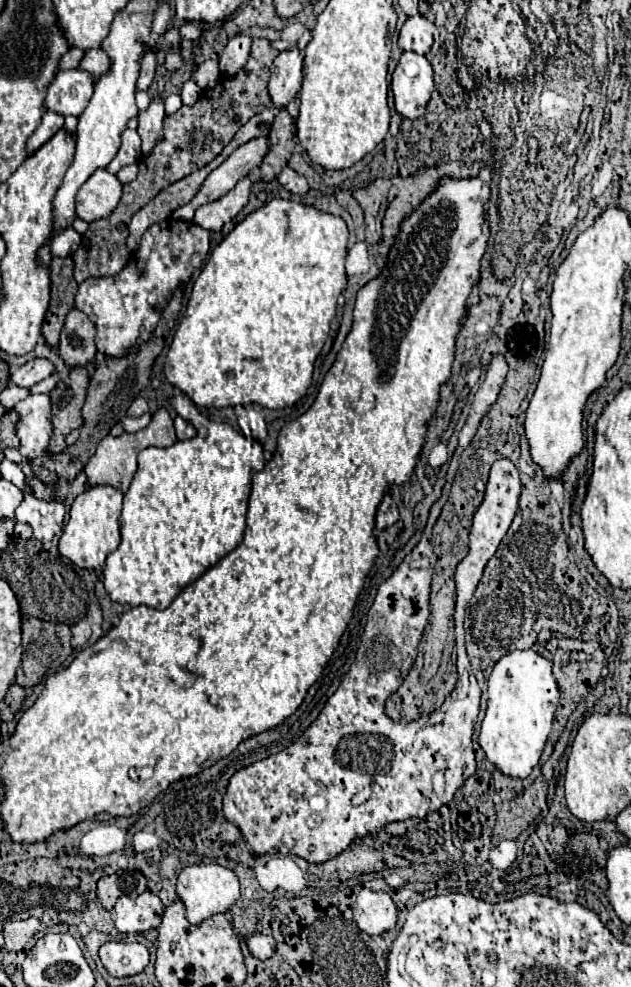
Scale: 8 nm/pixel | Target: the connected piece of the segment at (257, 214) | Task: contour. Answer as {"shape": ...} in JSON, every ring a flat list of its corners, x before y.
{"shape":[[275,198,275,200,267,202,263,208,251,212,211,252,205,268,201,270,199,278,195,280,187,310,183,314,183,320,179,324,177,334,167,352,167,360,165,360,167,380,173,386,177,386,179,390,183,390,197,406,205,406,205,408,225,408,225,406,237,406,237,404,261,404,265,408,285,408,285,406,293,406,297,400,301,400,307,394,307,388,311,386,315,358,319,356,319,352,329,336,329,324,335,316,337,296,343,292,343,288,347,284,347,274,345,274,347,238,349,238,349,232,347,232,347,224,343,218,321,212,313,206,305,206,301,202]]}

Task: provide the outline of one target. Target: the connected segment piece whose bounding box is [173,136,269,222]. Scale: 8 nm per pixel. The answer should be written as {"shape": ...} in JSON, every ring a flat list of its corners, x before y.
{"shape":[[265,136,253,138,247,144,239,146,219,168,215,168,205,178,197,196,189,204,185,204,173,212,173,218,191,222,193,214,199,206,203,206,207,202,215,202,217,198,225,196,229,190,235,188,235,184,241,178,245,178,253,168,257,168,263,162,267,150,269,150,269,140]]}

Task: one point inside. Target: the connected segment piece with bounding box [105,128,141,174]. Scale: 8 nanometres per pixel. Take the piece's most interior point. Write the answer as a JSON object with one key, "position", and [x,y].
{"position":[130,151]}

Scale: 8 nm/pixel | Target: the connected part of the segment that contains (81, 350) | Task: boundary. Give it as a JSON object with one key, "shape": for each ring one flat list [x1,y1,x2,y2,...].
{"shape":[[73,308,61,330,59,356,69,368,87,368,93,364,97,348,95,348,95,326,93,322,77,308]]}

